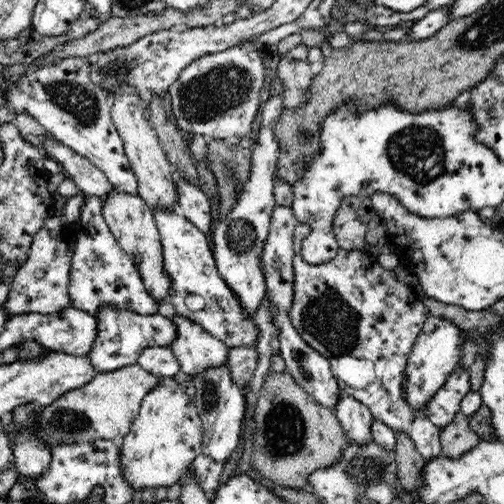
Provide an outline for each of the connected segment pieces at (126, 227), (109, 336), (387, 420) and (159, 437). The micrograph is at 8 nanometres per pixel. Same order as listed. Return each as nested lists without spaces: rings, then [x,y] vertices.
[[[112,190],[103,199],[103,202],[102,216],[122,250],[125,250],[134,264],[138,266],[146,291],[156,301],[169,300],[171,278],[165,274],[162,243],[151,208],[148,208],[148,205],[138,194],[134,196],[116,190]]]
[[[106,306],[95,316],[98,319],[98,337],[88,354],[94,370],[112,372],[137,363],[138,355],[149,347],[171,347],[178,337],[178,327],[172,319],[160,314],[138,315],[132,311]]]
[[[296,223],[293,249],[294,302],[290,308],[290,322],[306,345],[325,356],[331,364],[334,378],[343,392],[366,405],[373,418],[389,426],[394,432],[403,432],[415,444],[418,452],[426,459],[440,456],[440,425],[434,424],[424,413],[412,411],[403,399],[403,384],[409,353],[422,332],[423,324],[429,317],[424,298],[416,296],[411,286],[402,283],[396,274],[382,268],[376,257],[363,250],[340,248],[336,256],[324,264],[308,264],[301,255],[301,244],[308,236],[310,227]]]
[[[162,377],[162,382],[142,401],[130,432],[123,438],[119,460],[125,481],[139,498],[150,497],[151,488],[178,483],[196,456],[203,453],[202,421],[192,398],[174,381],[174,377]]]

